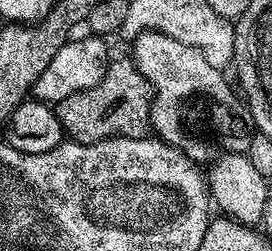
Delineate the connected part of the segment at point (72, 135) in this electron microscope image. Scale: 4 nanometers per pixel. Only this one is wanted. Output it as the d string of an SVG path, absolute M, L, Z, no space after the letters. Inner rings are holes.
M115 57L104 72L104 80L84 92L76 92L57 103L58 119L63 135L71 142L87 146L106 138L144 138L151 133L150 81L134 65L133 57Z

